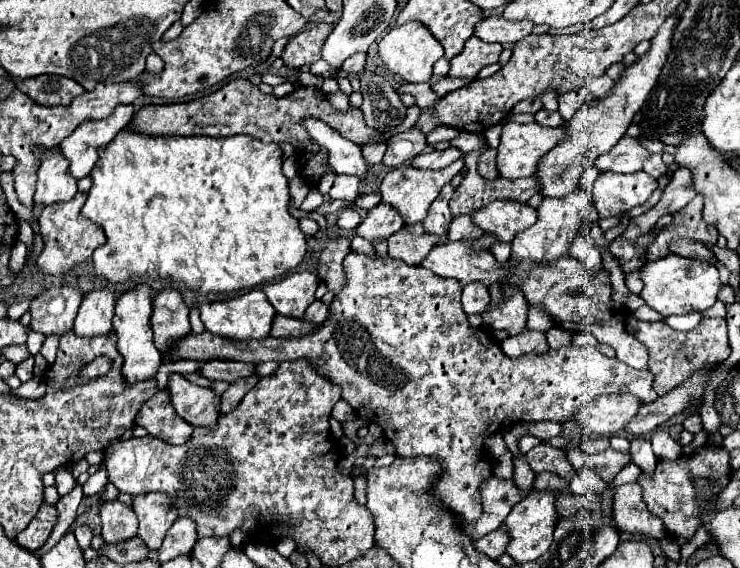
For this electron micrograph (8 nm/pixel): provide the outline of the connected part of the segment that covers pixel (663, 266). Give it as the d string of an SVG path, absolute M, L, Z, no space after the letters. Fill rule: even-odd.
M668 254L666 258L644 264L642 282L644 282L644 288L640 292L640 298L662 316L704 312L716 304L718 292L722 290L722 282L718 278L716 266L702 260L676 256L676 254Z

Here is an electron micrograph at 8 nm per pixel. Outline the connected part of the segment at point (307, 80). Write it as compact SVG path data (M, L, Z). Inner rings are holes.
M293 69L293 70L297 71L299 81L301 82L302 85L313 86L318 89L321 89L321 86L325 79L312 75L310 72L302 72L297 69Z

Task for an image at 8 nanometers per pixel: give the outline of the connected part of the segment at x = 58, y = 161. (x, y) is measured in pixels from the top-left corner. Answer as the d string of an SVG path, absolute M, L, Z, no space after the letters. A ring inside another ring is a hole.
M50 156L44 158L38 168L38 184L36 184L36 204L48 206L54 202L72 200L78 192L78 180L66 172L68 160L64 156Z

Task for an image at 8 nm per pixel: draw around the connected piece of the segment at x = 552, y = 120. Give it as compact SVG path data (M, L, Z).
M546 108L536 112L536 122L542 124L542 126L562 126L562 124L566 124L564 118L560 116L560 112L550 112Z

